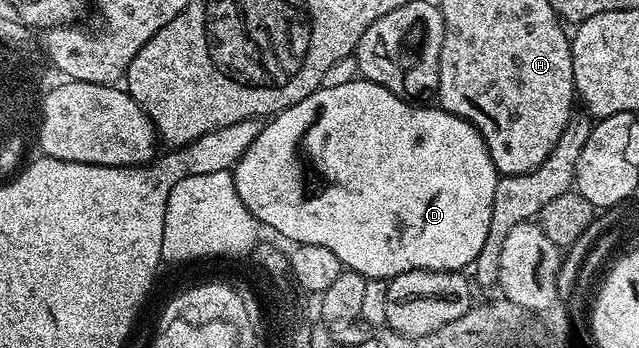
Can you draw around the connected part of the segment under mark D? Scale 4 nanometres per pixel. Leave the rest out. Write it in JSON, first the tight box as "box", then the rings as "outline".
{"box":[233,78,500,281],"outline":[[[362,78],[354,79],[343,80],[340,84],[328,83],[309,94],[309,98],[301,98],[301,102],[270,117],[262,125],[256,140],[236,161],[233,169],[241,202],[245,202],[247,209],[255,215],[255,219],[272,233],[280,232],[285,239],[293,240],[296,245],[325,246],[325,250],[333,250],[333,254],[337,254],[344,269],[366,276],[368,280],[388,281],[392,276],[405,274],[409,270],[457,272],[470,269],[477,254],[481,254],[481,246],[485,246],[485,238],[489,234],[489,218],[493,214],[493,194],[500,180],[487,144],[483,141],[483,135],[468,120],[449,114],[444,108],[416,106],[412,101],[385,90],[385,86],[377,82]]]}

